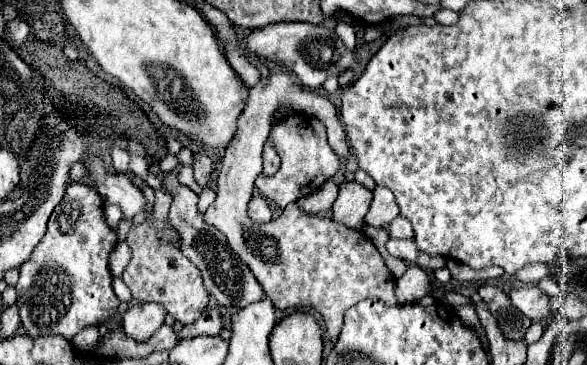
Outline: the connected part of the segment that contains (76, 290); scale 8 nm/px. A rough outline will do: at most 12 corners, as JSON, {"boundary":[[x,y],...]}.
{"boundary":[[70,183],[20,265],[28,335],[72,339],[120,301],[116,231]]}

